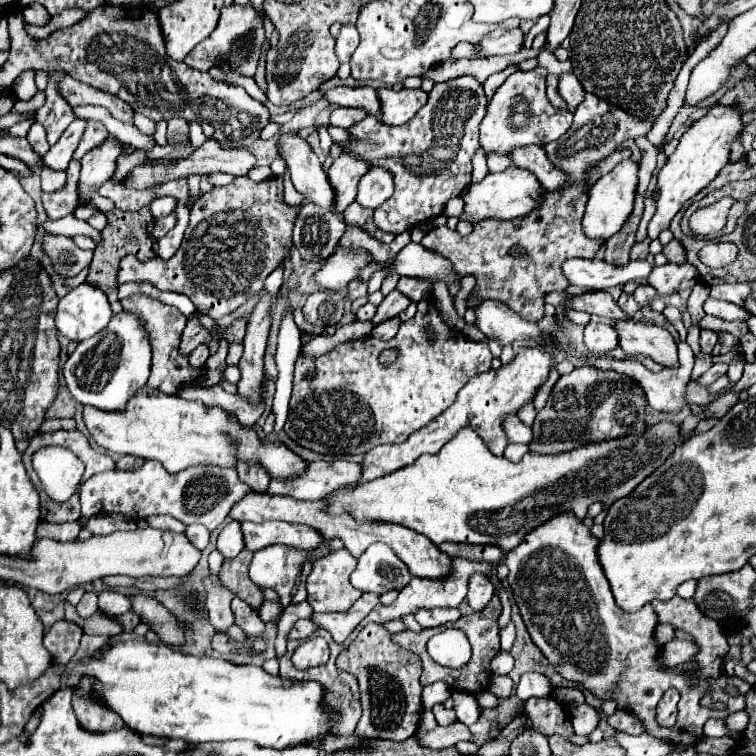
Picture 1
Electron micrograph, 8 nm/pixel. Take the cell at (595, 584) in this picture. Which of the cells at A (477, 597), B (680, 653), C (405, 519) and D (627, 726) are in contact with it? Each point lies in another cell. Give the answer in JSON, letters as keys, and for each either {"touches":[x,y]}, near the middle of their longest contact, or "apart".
{"A":"apart","B":{"touches":[664,664]},"C":{"touches":[542,524]},"D":{"touches":[635,716]}}

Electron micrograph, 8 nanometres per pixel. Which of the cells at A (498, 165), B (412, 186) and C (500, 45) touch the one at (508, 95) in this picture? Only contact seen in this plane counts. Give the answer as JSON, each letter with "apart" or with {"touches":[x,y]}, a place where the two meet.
{"A":{"touches":[498,154]},"B":{"touches":[479,126]},"C":"apart"}

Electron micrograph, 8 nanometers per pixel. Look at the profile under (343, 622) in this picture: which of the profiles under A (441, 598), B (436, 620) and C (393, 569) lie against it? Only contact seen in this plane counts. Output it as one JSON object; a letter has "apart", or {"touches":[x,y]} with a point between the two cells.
{"A":{"touches":[361,621]},"B":"apart","C":{"touches":[371,592]}}

